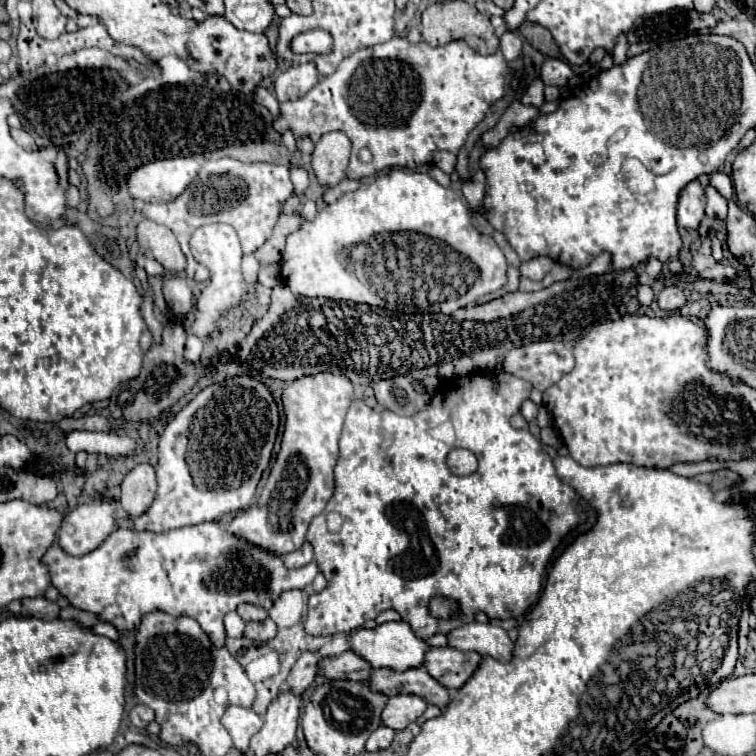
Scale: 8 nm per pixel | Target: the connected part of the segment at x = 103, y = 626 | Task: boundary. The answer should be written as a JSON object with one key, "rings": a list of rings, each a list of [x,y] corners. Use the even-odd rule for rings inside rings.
{"rings":[[[99,622],[99,624],[93,628],[93,632],[95,632],[95,634],[101,634],[101,636],[107,636],[107,638],[111,638],[111,640],[117,640],[117,638],[121,636],[121,632],[119,632],[113,624],[109,624],[109,622]]]}

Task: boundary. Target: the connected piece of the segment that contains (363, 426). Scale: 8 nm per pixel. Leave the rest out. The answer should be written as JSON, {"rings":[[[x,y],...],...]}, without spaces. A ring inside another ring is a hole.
{"rings":[[[497,370],[497,378],[499,378],[499,390],[493,390],[491,378],[485,376],[485,374],[479,374],[479,372],[467,374],[467,376],[461,376],[461,378],[443,380],[439,384],[431,404],[423,412],[419,412],[415,416],[409,416],[409,418],[393,414],[391,410],[375,412],[363,400],[353,400],[353,404],[351,404],[351,408],[347,412],[345,426],[343,426],[343,436],[341,436],[341,442],[339,442],[341,456],[339,456],[339,462],[335,466],[335,494],[329,500],[329,504],[325,506],[325,510],[317,518],[313,518],[313,522],[309,526],[309,532],[307,532],[307,540],[315,548],[315,562],[319,566],[319,570],[323,572],[323,576],[327,578],[327,588],[321,590],[319,594],[309,596],[309,612],[307,612],[307,620],[305,620],[305,630],[309,634],[313,634],[313,636],[331,636],[331,634],[339,634],[339,632],[353,632],[353,630],[361,628],[365,620],[377,618],[379,612],[393,608],[393,610],[397,610],[401,614],[401,620],[409,622],[413,626],[413,632],[419,638],[427,640],[431,636],[439,634],[439,632],[441,634],[449,634],[453,628],[457,628],[461,624],[467,624],[477,612],[485,612],[489,618],[507,620],[507,618],[523,616],[531,606],[537,604],[539,594],[541,594],[541,586],[543,586],[543,572],[545,572],[545,566],[549,562],[549,556],[553,554],[555,546],[561,542],[561,538],[571,528],[575,528],[579,522],[585,520],[585,514],[583,514],[583,510],[581,510],[581,506],[577,502],[575,490],[571,486],[563,484],[557,478],[553,462],[543,452],[539,440],[531,432],[517,430],[517,428],[513,428],[509,424],[509,418],[515,412],[519,412],[521,402],[529,398],[529,392],[531,392],[529,382],[521,382],[521,378],[513,378],[511,374],[501,374],[501,370]],[[437,428],[451,428],[453,430],[453,438],[447,440],[445,434],[439,434],[439,432],[435,434]],[[453,448],[467,448],[467,450],[475,452],[477,462],[479,462],[477,472],[473,472],[469,476],[451,474],[447,464],[445,464],[445,456]],[[329,512],[337,512],[341,516],[341,530],[331,532],[327,528],[327,514]],[[439,594],[447,596],[447,598],[453,598],[453,600],[457,600],[461,604],[461,616],[459,618],[435,620],[427,612],[427,602],[433,596],[439,596]]]}

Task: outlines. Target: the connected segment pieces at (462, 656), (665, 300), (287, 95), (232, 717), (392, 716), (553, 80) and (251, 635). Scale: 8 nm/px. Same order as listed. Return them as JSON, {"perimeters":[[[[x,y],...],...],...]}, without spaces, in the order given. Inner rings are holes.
{"perimeters":[[[[451,646],[429,648],[425,654],[425,670],[445,688],[461,688],[479,668],[481,654],[463,652]]],[[[667,286],[657,296],[657,304],[659,304],[661,310],[675,312],[675,310],[681,310],[687,304],[687,300],[685,300],[685,294],[679,286]]],[[[307,62],[307,64],[297,64],[291,66],[289,70],[285,70],[283,74],[277,76],[273,92],[277,96],[279,102],[287,102],[293,98],[299,98],[301,94],[309,92],[317,82],[319,82],[319,72],[315,62]]],[[[229,706],[229,710],[225,712],[225,718],[221,722],[227,728],[227,732],[231,734],[233,746],[241,754],[247,754],[251,736],[257,734],[263,726],[263,720],[253,710],[245,710],[241,706]]],[[[397,694],[397,696],[391,696],[381,718],[383,718],[383,724],[393,728],[393,730],[403,730],[407,728],[407,724],[415,722],[427,708],[427,702],[419,696],[413,696],[413,694]]],[[[547,58],[545,64],[541,66],[541,78],[549,86],[567,86],[569,78],[573,76],[569,64],[559,58]]],[[[265,618],[263,622],[249,622],[245,626],[245,638],[257,640],[257,642],[267,642],[275,638],[277,634],[277,624],[271,618]]]]}

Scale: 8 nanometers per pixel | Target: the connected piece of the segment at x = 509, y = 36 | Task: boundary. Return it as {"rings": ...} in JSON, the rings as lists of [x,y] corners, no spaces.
{"rings":[[[507,30],[507,32],[501,34],[501,46],[499,46],[499,50],[501,50],[501,54],[507,60],[517,58],[517,54],[521,54],[521,46],[523,46],[523,40],[521,40],[519,34],[515,34],[511,30]]]}

